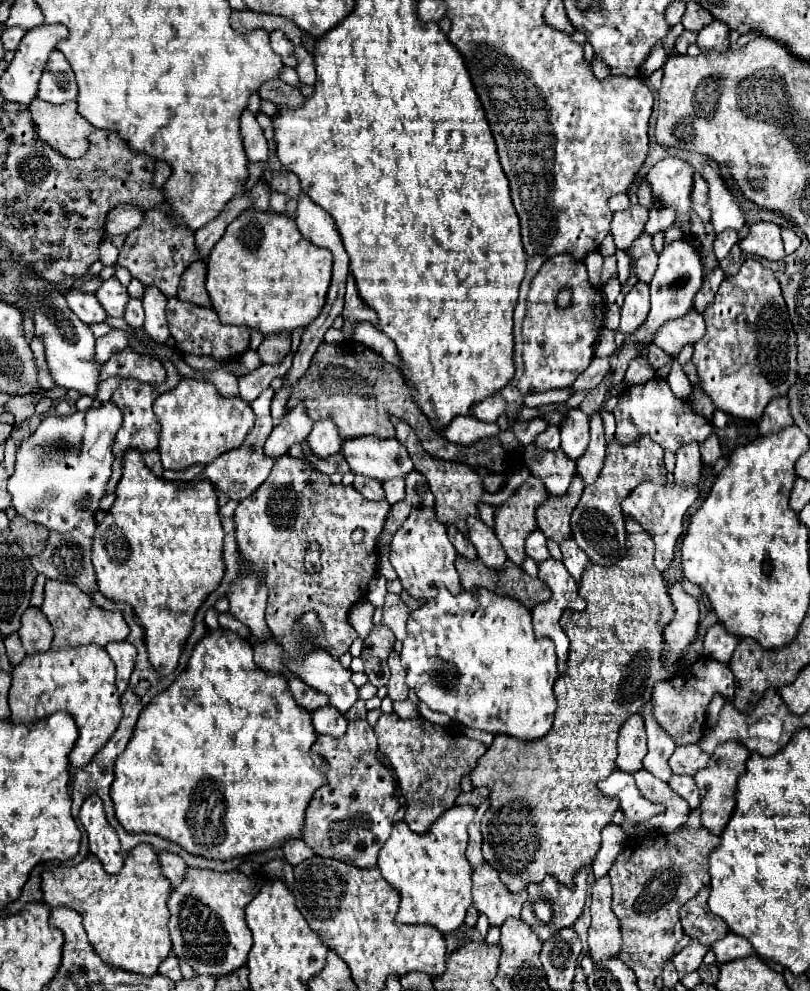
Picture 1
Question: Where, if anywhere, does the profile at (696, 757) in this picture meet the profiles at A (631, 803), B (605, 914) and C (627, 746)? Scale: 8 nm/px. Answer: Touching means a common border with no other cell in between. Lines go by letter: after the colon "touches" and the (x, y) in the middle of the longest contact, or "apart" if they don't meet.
A: apart
B: apart
C: apart

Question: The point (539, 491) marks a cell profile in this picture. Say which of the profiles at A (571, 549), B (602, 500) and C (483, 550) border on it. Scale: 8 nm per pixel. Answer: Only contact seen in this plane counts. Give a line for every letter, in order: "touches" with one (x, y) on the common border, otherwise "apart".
A: apart
B: apart
C: touches (500, 543)

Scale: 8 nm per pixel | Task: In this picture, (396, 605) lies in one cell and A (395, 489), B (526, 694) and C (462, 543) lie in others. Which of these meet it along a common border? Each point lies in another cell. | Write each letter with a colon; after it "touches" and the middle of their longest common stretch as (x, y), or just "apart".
A: apart
B: touches (405, 626)
C: apart

